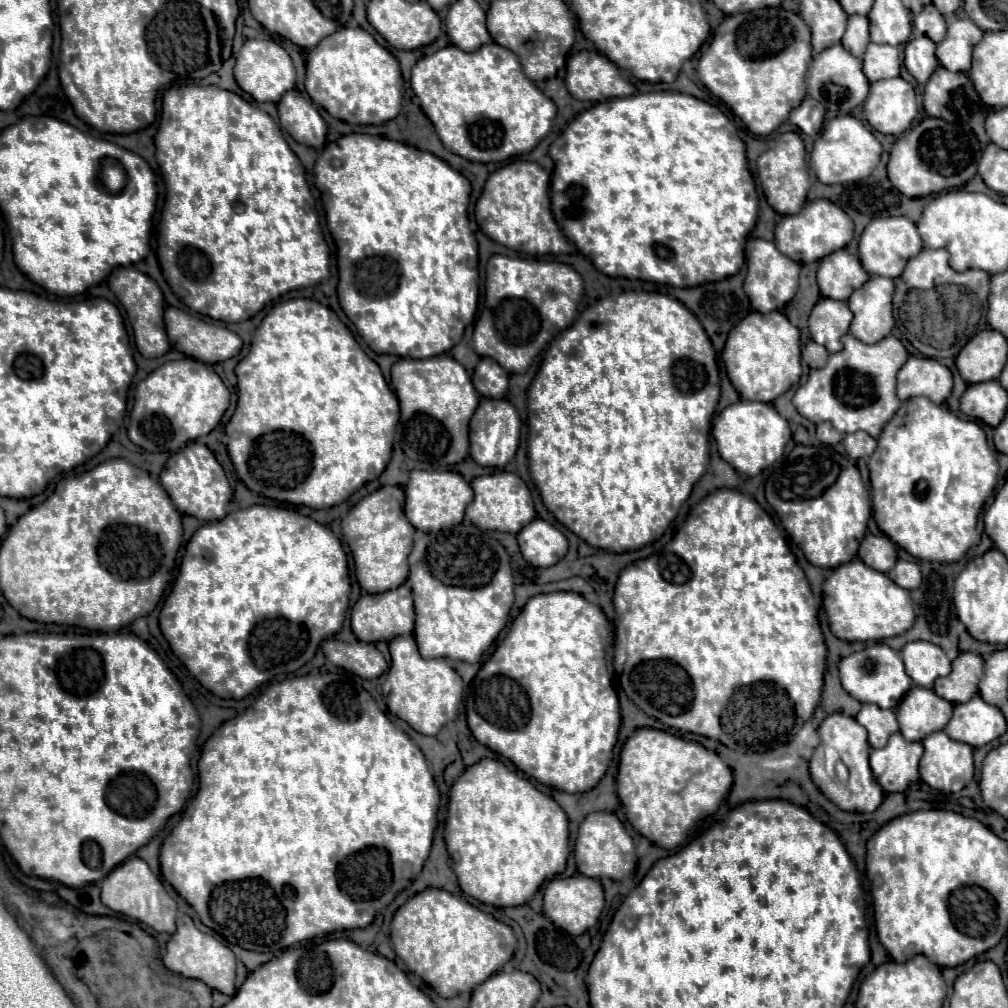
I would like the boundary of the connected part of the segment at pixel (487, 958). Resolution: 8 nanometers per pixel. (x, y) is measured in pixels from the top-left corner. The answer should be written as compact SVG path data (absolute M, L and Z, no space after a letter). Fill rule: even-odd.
M427 888L409 898L395 912L391 942L395 954L413 974L431 984L437 994L451 998L461 992L471 992L509 962L517 938L507 924L497 922L491 914L481 912L461 896L439 888ZM453 956L461 956L461 960L453 960Z

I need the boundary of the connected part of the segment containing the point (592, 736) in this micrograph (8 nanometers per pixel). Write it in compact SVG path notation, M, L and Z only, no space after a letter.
M551 592L551 594L537 594L533 596L525 608L521 610L521 614L513 620L507 636L501 640L501 644L497 646L497 650L493 652L493 656L481 666L479 674L473 678L471 686L469 686L469 694L471 694L471 704L473 708L467 710L467 722L469 722L469 730L475 736L477 742L485 744L487 748L491 748L493 752L509 758L521 772L533 776L535 780L553 786L557 790L563 792L587 792L591 790L595 784L599 784L607 774L616 779L617 771L607 771L612 763L613 750L618 740L619 730L621 726L620 702L619 694L623 692L620 689L620 683L610 675L606 666L606 645L603 644L603 630L607 626L608 620L601 608L597 608L595 604L587 602L581 594L575 592Z

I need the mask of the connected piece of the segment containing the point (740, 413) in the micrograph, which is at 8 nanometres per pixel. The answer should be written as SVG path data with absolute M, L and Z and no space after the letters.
M739 400L717 414L713 422L713 438L717 442L719 456L731 464L739 474L757 476L761 470L769 468L777 458L783 456L785 444L791 440L791 430L785 418L777 414L771 404Z

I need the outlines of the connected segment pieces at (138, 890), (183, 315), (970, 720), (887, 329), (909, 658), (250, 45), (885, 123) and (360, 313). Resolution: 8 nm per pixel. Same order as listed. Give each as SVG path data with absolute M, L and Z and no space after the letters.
M131 856L123 864L119 864L105 880L101 880L101 900L113 912L121 912L139 922L145 922L157 932L167 932L167 934L175 932L177 904L173 898L169 898L161 880L151 872L147 862L141 860L139 856Z
M167 308L165 310L165 330L169 336L169 342L175 350L183 352L185 356L191 356L195 360L201 360L205 364L217 364L217 362L225 362L233 356L237 356L241 352L241 338L217 324L209 324L203 318L195 318L179 308Z
M979 694L965 704L957 704L949 724L945 726L945 734L949 738L965 742L973 748L989 744L991 740L1005 734L1005 730L1007 722L1005 716L1001 716L1001 710L981 700Z
M883 276L869 278L853 296L849 298L849 310L853 312L853 322L849 332L865 344L875 344L883 340L893 330L893 280Z
M909 642L901 650L905 672L923 688L931 688L933 682L951 672L951 662L945 652L931 642Z
M247 40L235 58L235 80L257 102L279 102L295 86L295 68L289 54L273 40Z
M903 78L877 80L871 84L863 112L873 130L899 136L911 126L917 114L915 90Z
M347 134L337 142L328 142L317 158L314 167L315 186L321 192L323 208L327 212L327 226L337 244L337 262L339 262L339 304L347 318L355 324L357 332L365 344L377 354L395 354L405 358L429 358L449 352L463 336L466 326L475 320L479 286L477 284L477 240L471 232L468 217L468 204L471 194L469 180L453 170L447 162L423 152L419 148L369 134Z

